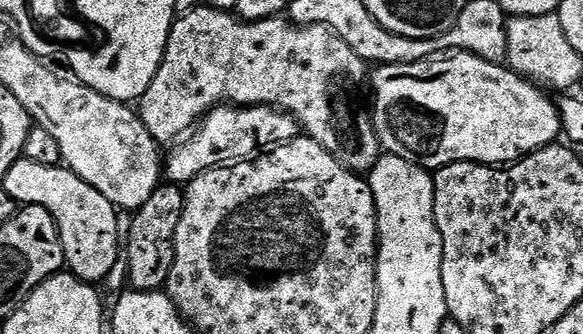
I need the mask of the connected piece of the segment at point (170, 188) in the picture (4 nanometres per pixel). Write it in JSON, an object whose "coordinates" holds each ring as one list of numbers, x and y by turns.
{"coordinates":[[173,183,159,184,158,190,134,214,130,225,130,246,125,246,124,260,128,270,128,285,131,290,152,293,166,284,174,262,176,227,184,215,186,194]]}

